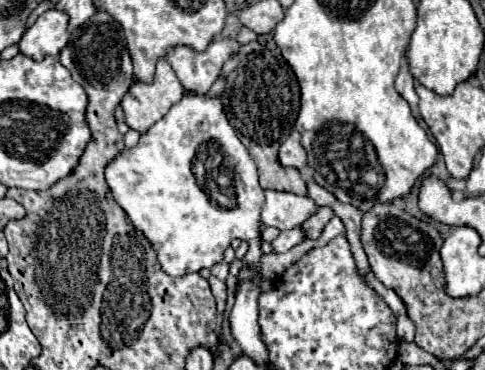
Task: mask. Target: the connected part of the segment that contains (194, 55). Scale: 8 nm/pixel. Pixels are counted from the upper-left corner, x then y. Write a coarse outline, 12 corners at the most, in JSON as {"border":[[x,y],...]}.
{"border":[[215,38],[207,50],[167,50],[183,88],[205,94],[221,66],[249,46]]}

